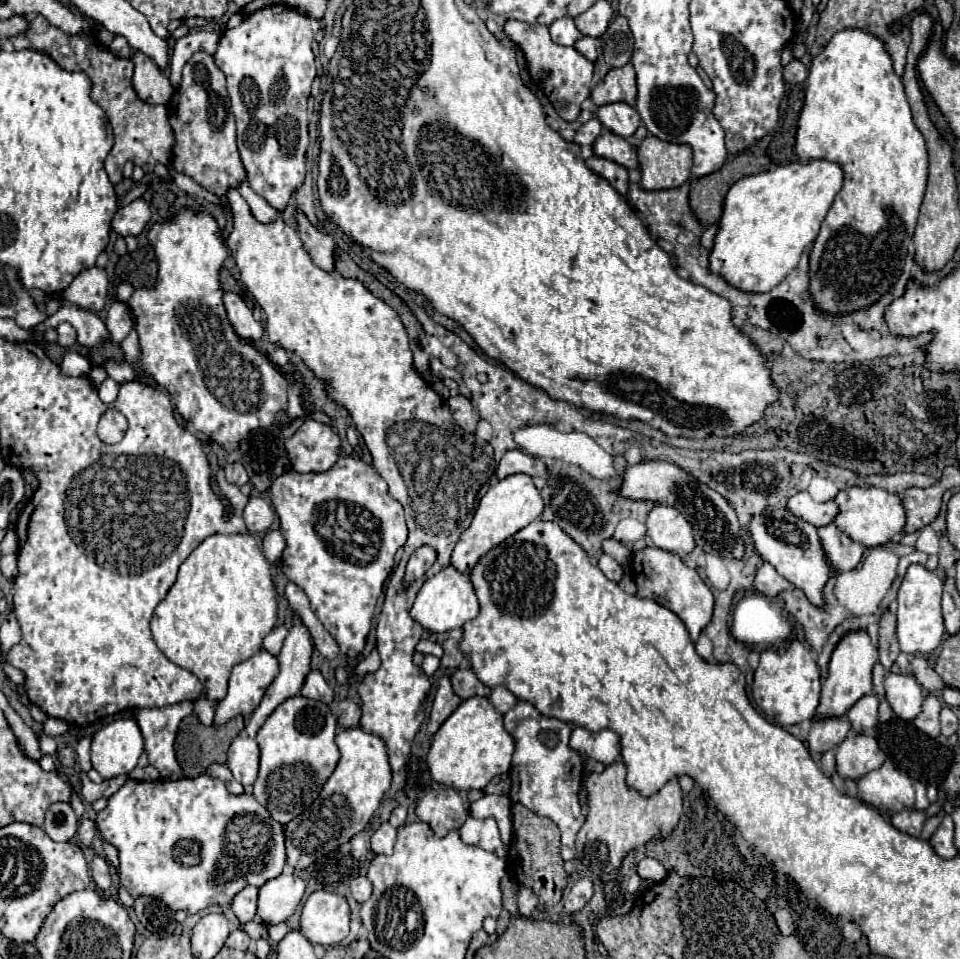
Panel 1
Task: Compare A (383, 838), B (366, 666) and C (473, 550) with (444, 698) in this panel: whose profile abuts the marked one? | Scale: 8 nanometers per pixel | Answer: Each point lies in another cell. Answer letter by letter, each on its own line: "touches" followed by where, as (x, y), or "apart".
A: apart
B: apart
C: apart

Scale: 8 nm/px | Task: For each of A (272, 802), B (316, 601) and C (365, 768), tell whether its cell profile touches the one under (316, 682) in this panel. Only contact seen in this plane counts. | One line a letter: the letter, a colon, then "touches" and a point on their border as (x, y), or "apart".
A: touches (315, 700)
B: apart
C: apart

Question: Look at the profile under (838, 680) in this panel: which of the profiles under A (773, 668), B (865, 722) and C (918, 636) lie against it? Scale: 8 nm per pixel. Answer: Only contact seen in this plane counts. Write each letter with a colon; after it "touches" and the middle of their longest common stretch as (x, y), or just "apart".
A: touches (819, 699)
B: touches (856, 702)
C: apart

